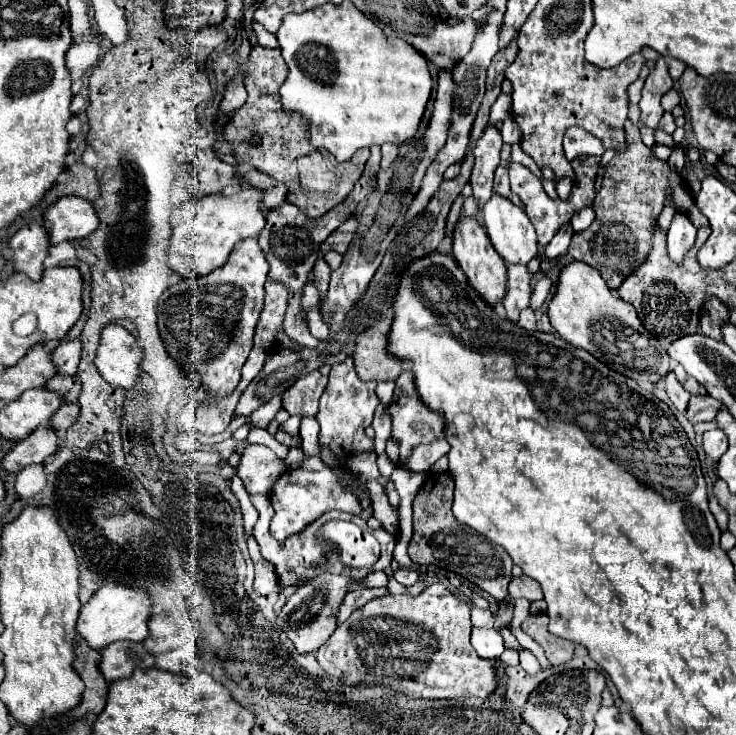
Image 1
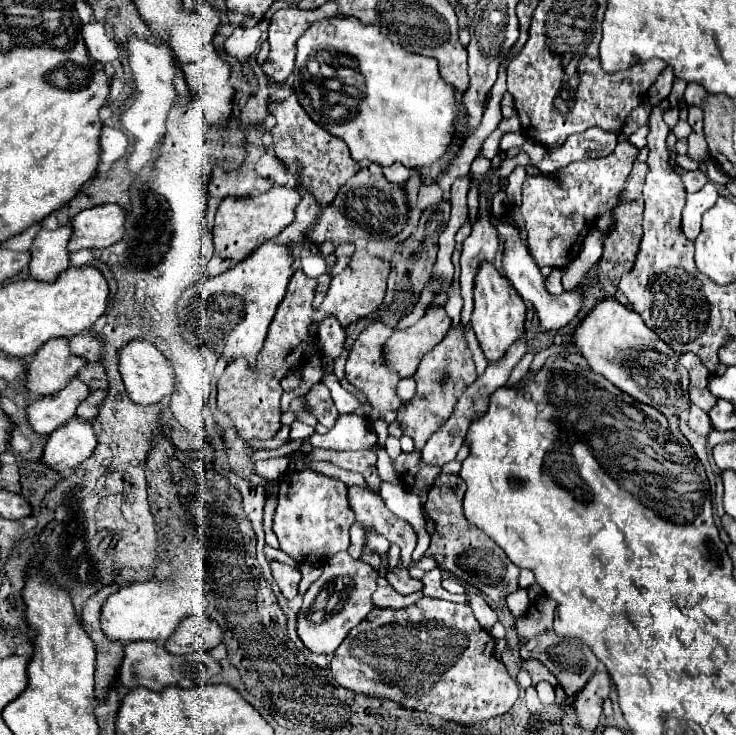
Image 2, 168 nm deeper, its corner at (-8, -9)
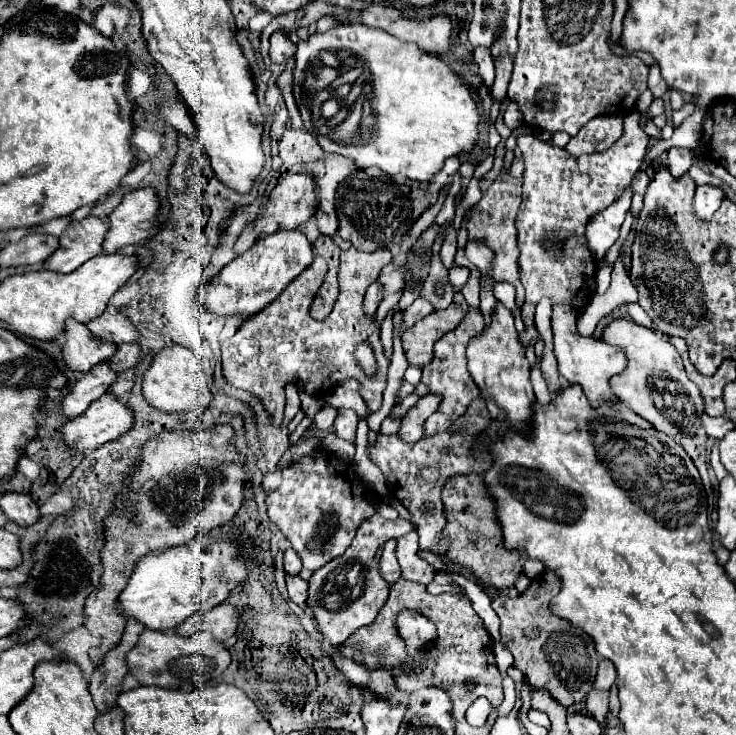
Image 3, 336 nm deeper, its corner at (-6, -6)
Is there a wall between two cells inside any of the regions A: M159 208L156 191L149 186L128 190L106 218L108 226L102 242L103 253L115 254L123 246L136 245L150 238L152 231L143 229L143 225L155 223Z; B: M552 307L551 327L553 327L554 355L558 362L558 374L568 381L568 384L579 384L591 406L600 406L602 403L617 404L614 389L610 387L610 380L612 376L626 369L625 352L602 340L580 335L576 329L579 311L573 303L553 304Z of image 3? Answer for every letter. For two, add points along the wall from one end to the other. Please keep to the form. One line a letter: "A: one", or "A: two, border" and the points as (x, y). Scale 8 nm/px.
A: one
B: one

